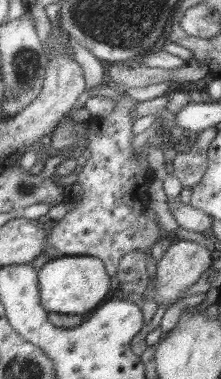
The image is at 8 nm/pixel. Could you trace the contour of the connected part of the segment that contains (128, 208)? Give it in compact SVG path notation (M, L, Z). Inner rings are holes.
M123 94L122 98L115 102L114 110L109 115L99 117L99 121L97 121L99 127L89 127L89 131L91 131L89 133L91 143L88 143L89 158L84 163L81 172L77 174L75 181L75 183L80 185L83 194L77 196L77 199L73 198L71 200L71 202L78 203L77 206L69 210L59 220L59 223L56 221L56 224L53 224L53 227L49 229L49 237L47 237L47 246L55 249L58 255L72 256L84 254L88 257L99 259L103 263L105 272L109 277L116 275L118 264L123 255L135 250L148 252L153 243L161 239L159 227L151 219L143 215L148 204L147 188L150 181L155 179L150 172L150 167L146 160L146 147L170 148L180 139L173 132L169 136L169 141L167 141L169 144L166 145L165 140L163 141L157 135L154 135L148 139L143 147L131 148L130 142L134 136L131 133L131 125L135 121L134 117L132 117L132 109L136 103L137 101ZM138 152L141 152L141 158L136 160L135 155Z

